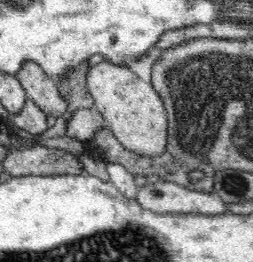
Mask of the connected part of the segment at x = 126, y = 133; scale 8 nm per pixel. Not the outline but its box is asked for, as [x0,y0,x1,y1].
[87,61,169,157]

